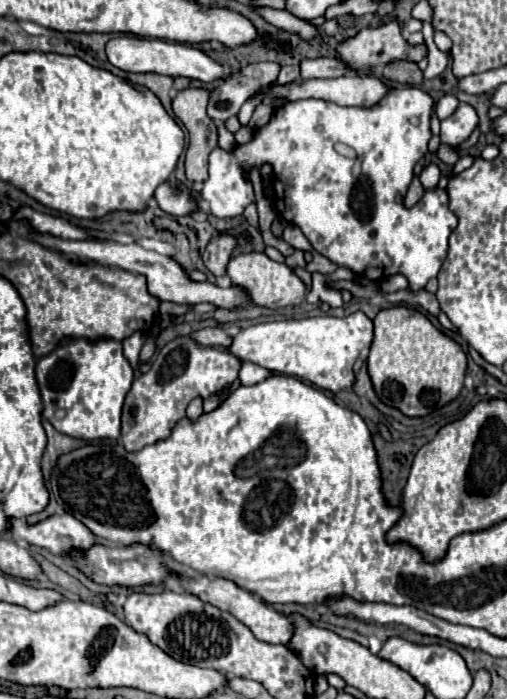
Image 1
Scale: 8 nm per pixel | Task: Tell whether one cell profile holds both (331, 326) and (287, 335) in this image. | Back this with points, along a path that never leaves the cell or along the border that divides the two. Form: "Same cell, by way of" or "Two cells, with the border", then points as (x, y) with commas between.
Same cell, by way of (324, 333)

